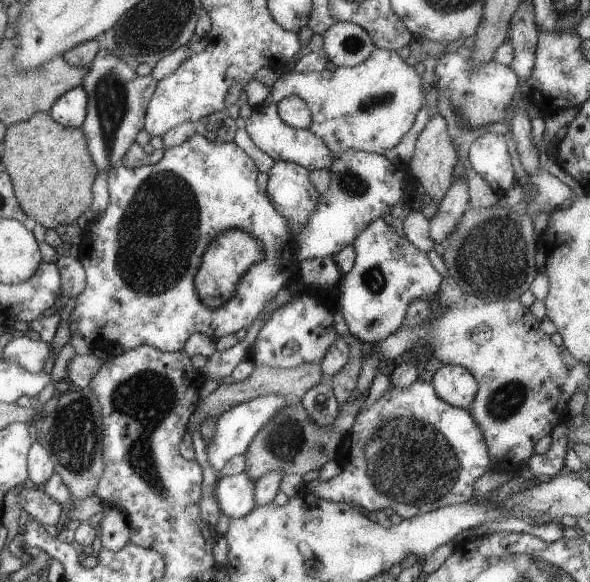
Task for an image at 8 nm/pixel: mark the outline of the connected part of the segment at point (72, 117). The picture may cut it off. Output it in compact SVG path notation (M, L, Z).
M80 86L68 90L51 106L50 116L62 126L81 127L88 110L87 92Z

